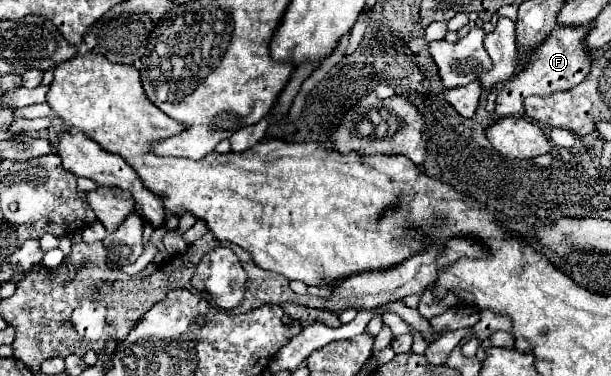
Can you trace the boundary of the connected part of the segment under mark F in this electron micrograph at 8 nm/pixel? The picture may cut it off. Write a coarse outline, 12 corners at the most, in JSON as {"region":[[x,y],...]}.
{"region":[[555,26],[495,116],[525,116],[527,96],[571,90],[591,72],[591,26]]}

